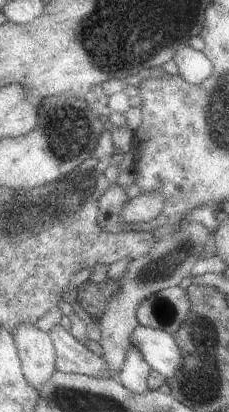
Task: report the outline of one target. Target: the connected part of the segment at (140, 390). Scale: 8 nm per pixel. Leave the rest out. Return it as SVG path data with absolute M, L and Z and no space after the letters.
M131 346L126 351L121 369L117 374L118 380L130 392L138 395L144 394L148 390L146 377L150 369L143 356Z

